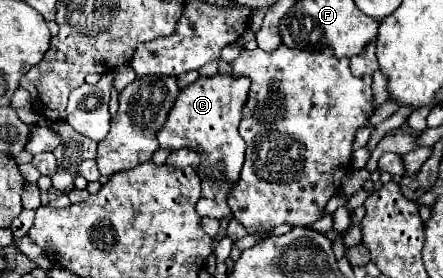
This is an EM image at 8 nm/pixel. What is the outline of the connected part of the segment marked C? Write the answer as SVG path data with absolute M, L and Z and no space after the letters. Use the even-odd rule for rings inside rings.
M215 74L215 76L199 76L193 84L183 88L173 104L167 122L157 132L157 140L161 148L183 148L189 146L201 152L199 178L201 178L201 200L197 202L197 212L209 218L225 218L231 214L227 206L227 194L237 182L245 160L245 140L239 136L241 110L247 100L251 80L247 76L231 76L231 74Z

